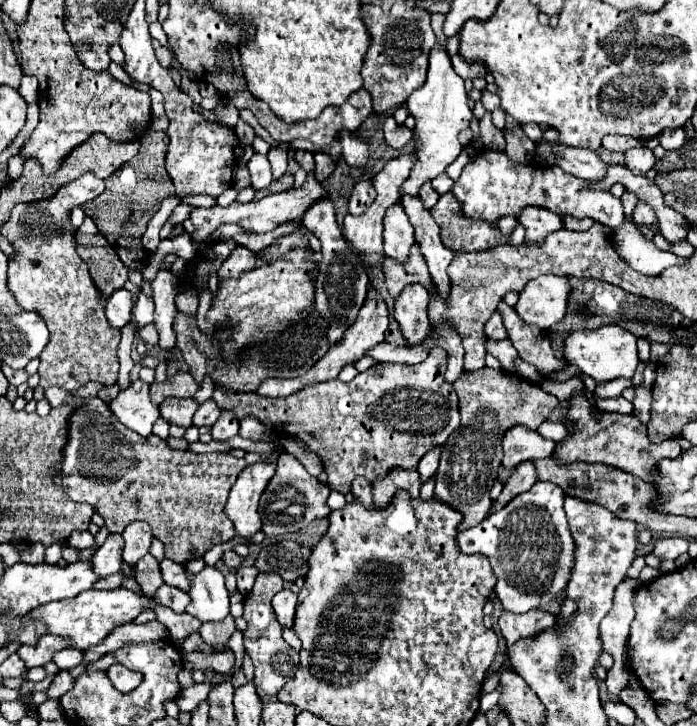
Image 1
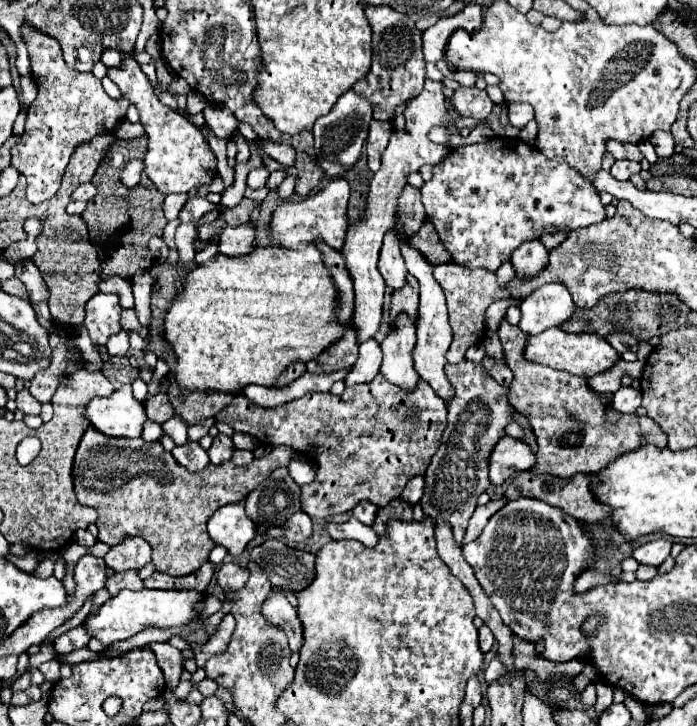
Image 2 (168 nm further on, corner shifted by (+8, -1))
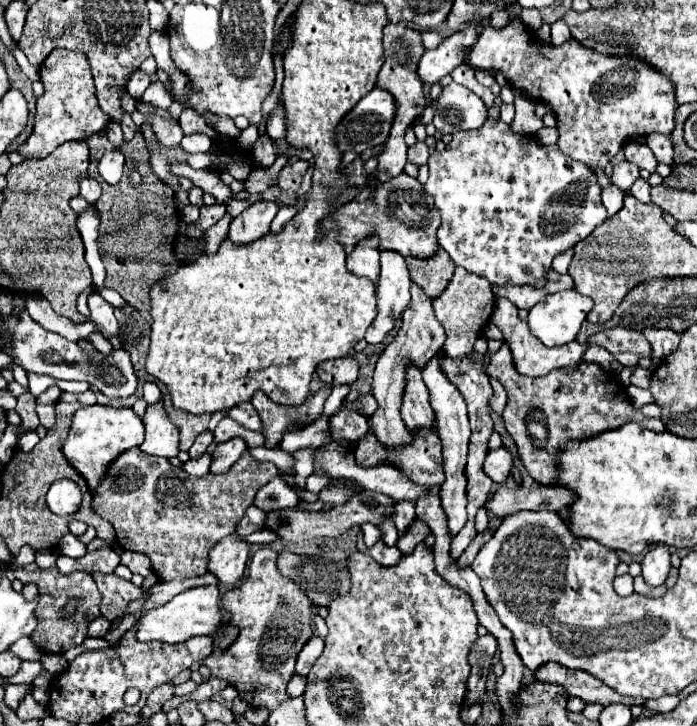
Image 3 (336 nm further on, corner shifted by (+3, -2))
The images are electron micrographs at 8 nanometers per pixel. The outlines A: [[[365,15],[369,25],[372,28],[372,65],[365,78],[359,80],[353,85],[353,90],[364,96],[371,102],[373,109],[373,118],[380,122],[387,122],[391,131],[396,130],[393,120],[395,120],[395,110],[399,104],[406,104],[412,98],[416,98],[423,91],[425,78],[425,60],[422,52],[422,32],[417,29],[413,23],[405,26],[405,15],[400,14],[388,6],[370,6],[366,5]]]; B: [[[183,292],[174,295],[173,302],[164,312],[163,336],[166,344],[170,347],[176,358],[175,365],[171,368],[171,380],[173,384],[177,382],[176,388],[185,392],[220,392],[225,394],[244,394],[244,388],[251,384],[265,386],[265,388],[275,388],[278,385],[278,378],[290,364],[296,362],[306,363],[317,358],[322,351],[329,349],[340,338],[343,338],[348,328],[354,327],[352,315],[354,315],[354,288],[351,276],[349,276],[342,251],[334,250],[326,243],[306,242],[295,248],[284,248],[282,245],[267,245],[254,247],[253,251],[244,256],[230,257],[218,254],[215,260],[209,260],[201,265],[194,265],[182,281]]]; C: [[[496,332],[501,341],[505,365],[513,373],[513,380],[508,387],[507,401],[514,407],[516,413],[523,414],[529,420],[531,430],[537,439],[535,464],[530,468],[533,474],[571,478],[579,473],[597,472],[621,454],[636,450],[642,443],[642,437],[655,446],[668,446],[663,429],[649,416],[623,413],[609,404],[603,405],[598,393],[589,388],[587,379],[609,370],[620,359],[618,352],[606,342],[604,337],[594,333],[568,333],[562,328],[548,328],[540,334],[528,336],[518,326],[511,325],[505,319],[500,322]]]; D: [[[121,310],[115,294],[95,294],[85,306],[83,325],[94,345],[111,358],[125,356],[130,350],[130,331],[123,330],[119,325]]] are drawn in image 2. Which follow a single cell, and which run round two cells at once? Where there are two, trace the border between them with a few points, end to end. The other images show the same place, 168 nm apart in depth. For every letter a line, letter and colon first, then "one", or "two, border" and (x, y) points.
A: one
B: two, border (314, 243), (336, 286), (339, 299), (338, 317), (343, 322), (351, 319)
C: two, border (528, 336), (523, 349), (523, 354), (527, 359), (535, 363), (583, 376), (586, 379)
D: two, border (121, 328), (117, 333), (108, 338), (106, 342), (107, 351)

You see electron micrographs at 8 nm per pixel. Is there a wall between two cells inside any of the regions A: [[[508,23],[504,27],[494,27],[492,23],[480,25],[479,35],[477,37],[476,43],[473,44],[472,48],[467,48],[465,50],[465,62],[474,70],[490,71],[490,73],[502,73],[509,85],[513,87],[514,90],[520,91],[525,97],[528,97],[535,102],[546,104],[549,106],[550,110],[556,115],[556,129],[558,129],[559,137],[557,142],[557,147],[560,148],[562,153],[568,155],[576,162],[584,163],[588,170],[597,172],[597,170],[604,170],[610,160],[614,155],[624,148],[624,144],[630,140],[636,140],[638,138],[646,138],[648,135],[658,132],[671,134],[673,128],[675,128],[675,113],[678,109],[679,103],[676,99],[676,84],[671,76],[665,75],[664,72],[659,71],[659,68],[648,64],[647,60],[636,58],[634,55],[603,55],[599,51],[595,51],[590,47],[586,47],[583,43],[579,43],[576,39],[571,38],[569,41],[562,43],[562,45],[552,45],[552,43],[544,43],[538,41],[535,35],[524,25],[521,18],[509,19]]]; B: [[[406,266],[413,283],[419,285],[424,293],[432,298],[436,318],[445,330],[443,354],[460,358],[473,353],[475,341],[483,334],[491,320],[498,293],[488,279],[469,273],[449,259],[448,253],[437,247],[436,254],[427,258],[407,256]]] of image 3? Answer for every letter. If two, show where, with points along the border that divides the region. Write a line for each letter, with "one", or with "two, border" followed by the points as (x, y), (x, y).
A: one
B: two, border (456, 265), (445, 287), (432, 299)

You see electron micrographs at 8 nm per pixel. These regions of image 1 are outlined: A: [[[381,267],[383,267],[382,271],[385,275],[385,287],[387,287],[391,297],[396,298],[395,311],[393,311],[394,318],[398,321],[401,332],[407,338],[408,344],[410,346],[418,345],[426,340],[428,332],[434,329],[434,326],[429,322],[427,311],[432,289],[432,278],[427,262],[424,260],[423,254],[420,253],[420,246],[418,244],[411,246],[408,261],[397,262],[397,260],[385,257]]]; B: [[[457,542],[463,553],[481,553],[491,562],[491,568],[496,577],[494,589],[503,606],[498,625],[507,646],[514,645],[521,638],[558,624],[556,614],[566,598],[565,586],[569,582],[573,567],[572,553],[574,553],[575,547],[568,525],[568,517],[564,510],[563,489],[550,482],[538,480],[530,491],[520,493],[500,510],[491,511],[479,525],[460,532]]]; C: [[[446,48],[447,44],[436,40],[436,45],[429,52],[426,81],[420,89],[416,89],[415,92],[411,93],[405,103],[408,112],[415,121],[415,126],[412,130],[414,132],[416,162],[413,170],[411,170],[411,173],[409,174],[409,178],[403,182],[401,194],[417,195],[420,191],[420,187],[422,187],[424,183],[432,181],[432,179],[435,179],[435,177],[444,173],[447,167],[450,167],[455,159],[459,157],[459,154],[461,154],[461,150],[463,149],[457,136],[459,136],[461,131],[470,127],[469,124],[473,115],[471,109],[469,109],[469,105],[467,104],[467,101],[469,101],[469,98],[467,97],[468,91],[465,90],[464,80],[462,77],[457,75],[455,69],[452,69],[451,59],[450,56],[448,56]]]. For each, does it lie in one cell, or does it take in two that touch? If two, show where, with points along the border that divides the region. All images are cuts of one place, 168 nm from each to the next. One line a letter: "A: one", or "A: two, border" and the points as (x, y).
A: two, border (430, 291), (420, 283), (410, 283), (395, 297)
B: two, border (503, 609), (522, 613), (535, 607), (542, 608), (555, 615)
C: one

